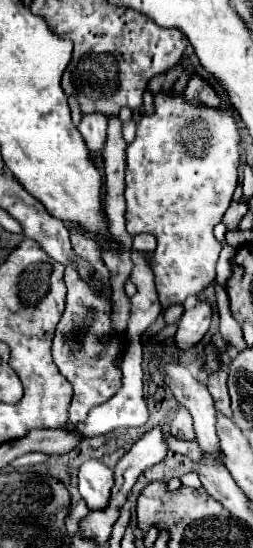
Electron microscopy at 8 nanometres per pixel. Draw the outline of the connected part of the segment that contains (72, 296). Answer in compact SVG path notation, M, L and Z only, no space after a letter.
M65 267L64 281L67 285L67 307L65 307L65 313L57 325L57 331L55 331L55 339L53 339L53 359L55 359L55 365L59 367L59 371L63 375L67 375L67 381L73 385L75 389L75 395L73 395L73 401L71 401L71 407L69 407L69 421L75 425L79 423L79 419L85 419L87 417L87 411L91 411L93 407L105 403L107 399L111 399L119 387L121 387L121 369L117 369L113 365L113 359L119 355L119 351L123 349L121 341L117 339L117 333L113 331L111 327L111 299L107 295L97 295L95 291L91 291L87 287L85 281L81 281L79 275L75 275L75 269L72 267Z

